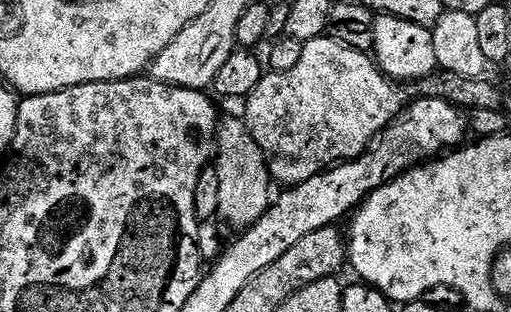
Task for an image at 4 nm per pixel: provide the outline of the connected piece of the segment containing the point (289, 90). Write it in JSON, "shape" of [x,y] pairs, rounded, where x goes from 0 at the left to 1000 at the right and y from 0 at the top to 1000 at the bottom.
{"shape":[[[630,115],[611,122],[609,131],[595,138],[593,179],[585,179],[585,205],[562,231],[526,231],[513,247],[511,266],[487,298],[483,324],[477,330],[479,365],[476,388],[485,413],[487,433],[499,449],[499,462],[519,490],[519,516],[526,522],[526,567],[536,587],[552,583],[552,599],[581,596],[589,583],[609,577],[609,564],[642,545],[654,526],[665,526],[685,506],[701,506],[722,468],[724,449],[746,417],[757,413],[769,394],[769,381],[785,362],[789,324],[781,304],[769,292],[771,266],[746,234],[736,196],[716,163],[697,160],[679,141],[659,135],[656,125]]]}

